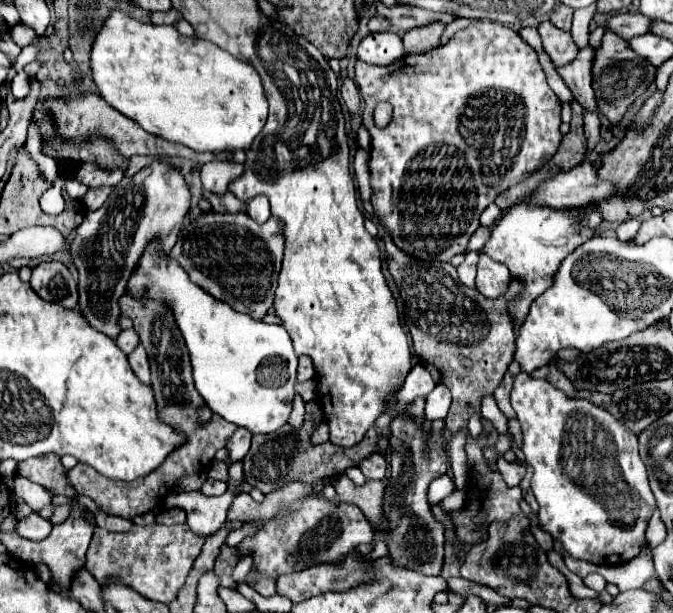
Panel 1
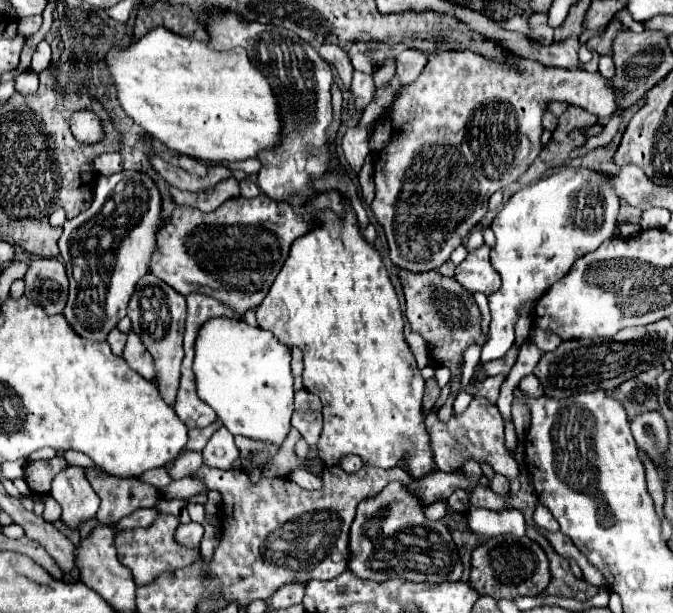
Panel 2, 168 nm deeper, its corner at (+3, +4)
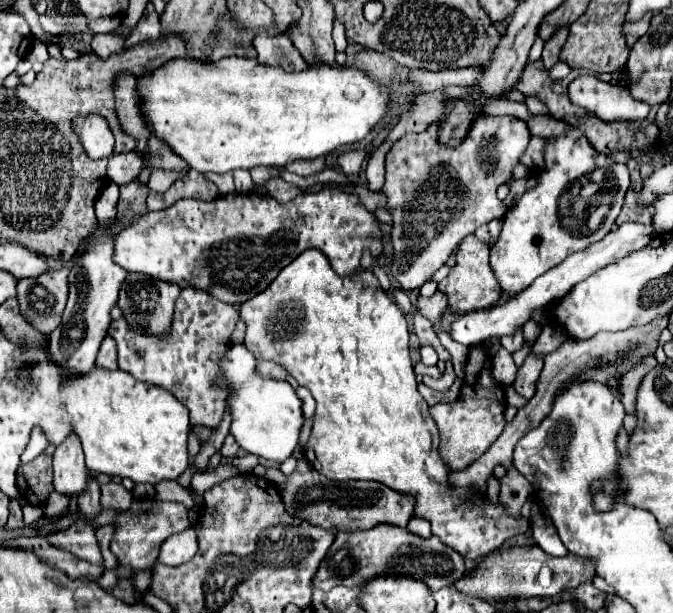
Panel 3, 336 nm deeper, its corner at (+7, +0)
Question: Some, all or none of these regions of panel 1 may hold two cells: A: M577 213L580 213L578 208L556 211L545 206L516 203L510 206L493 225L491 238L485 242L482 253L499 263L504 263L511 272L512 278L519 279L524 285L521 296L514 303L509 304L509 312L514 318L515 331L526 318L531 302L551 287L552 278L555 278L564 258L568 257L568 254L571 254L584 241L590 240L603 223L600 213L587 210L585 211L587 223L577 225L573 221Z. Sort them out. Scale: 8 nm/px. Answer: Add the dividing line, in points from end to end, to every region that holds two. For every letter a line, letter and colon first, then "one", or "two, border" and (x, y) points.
A: one

